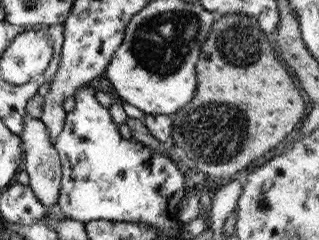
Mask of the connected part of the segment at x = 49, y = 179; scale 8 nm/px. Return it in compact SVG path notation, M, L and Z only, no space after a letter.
M25 114L19 137L24 152L22 170L27 172L29 188L41 205L57 204L61 166L47 127L39 117Z

